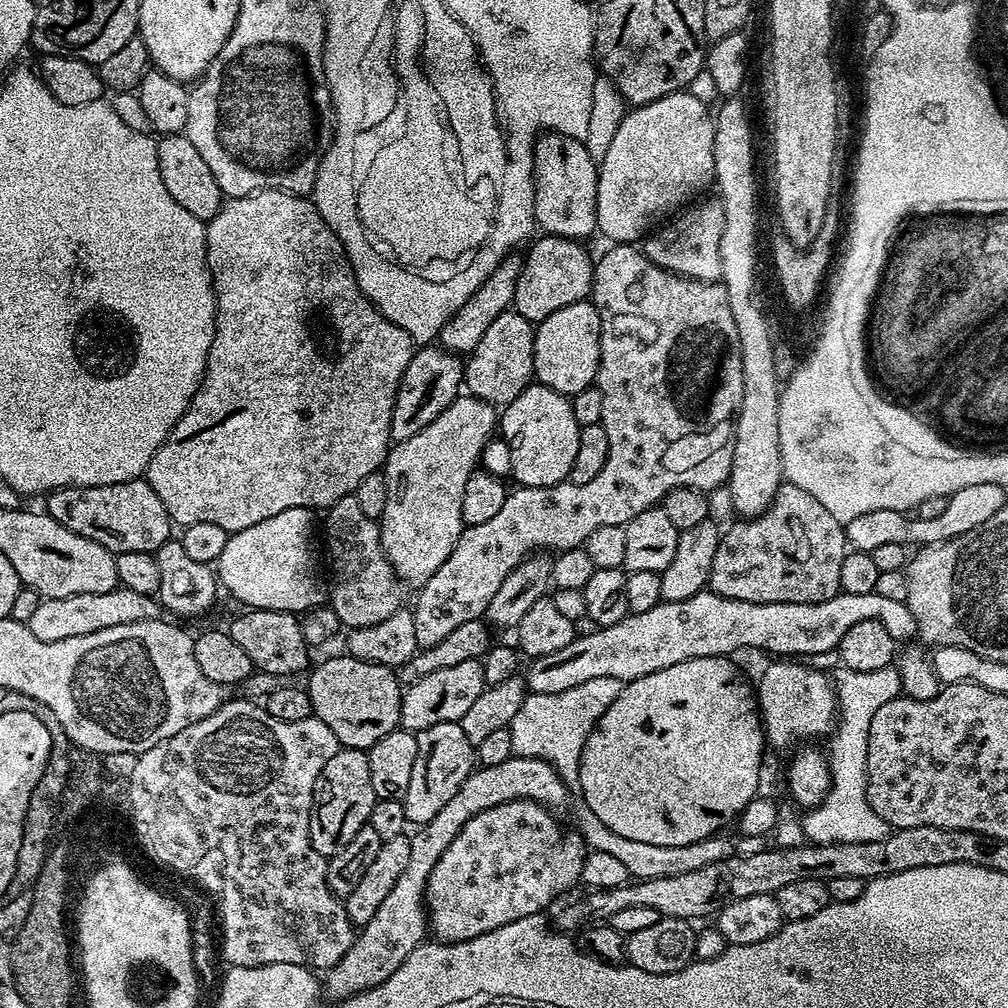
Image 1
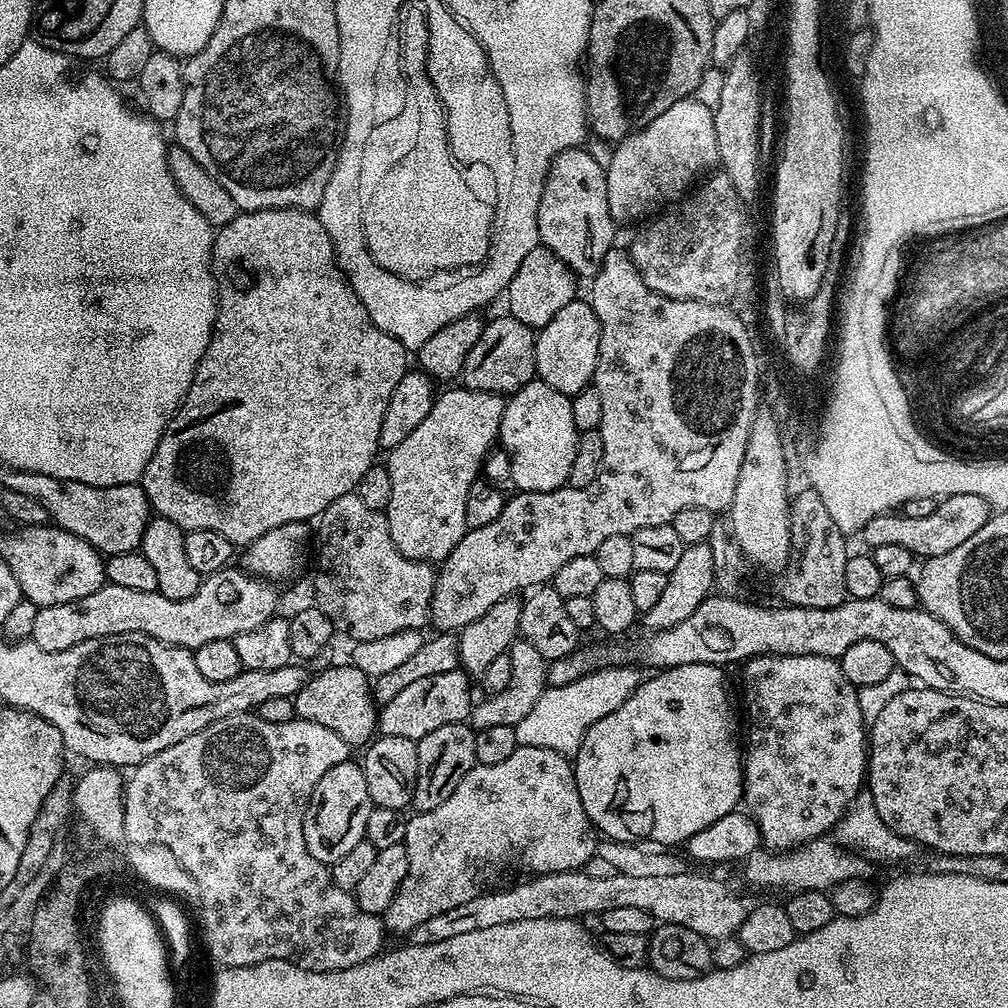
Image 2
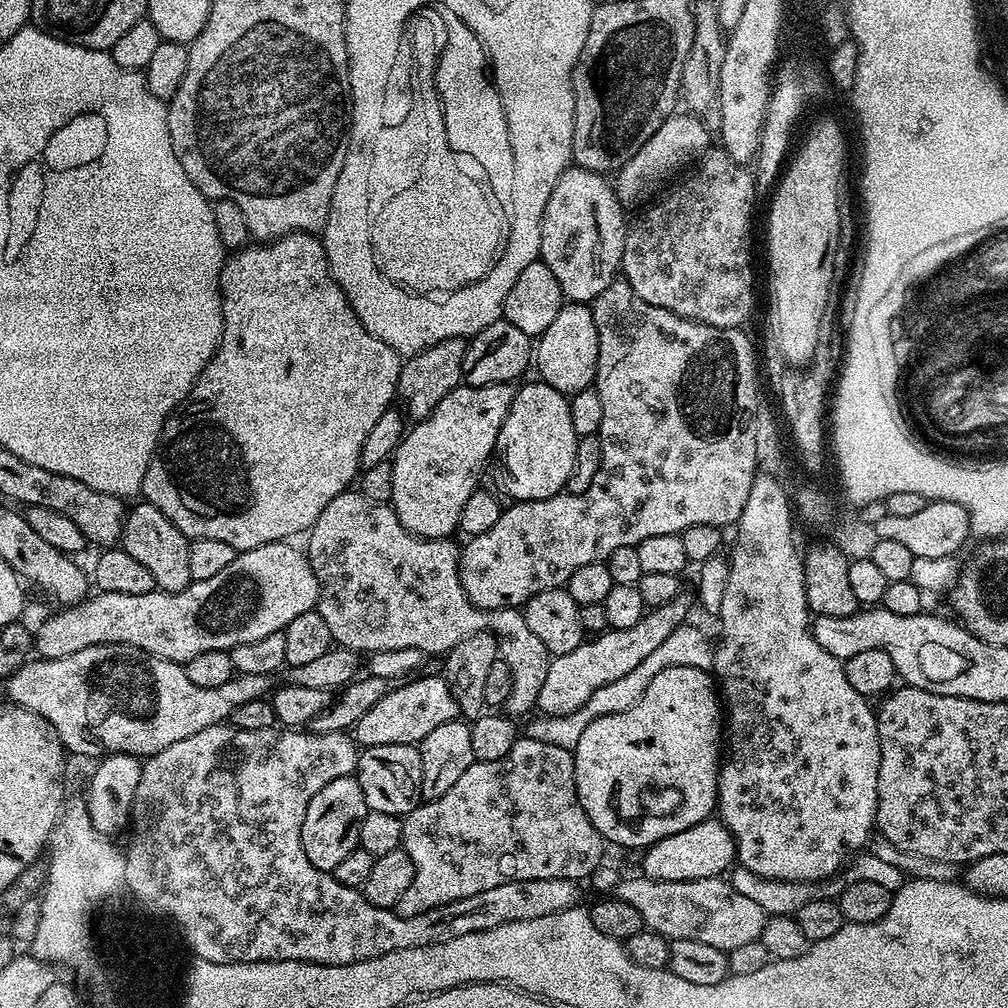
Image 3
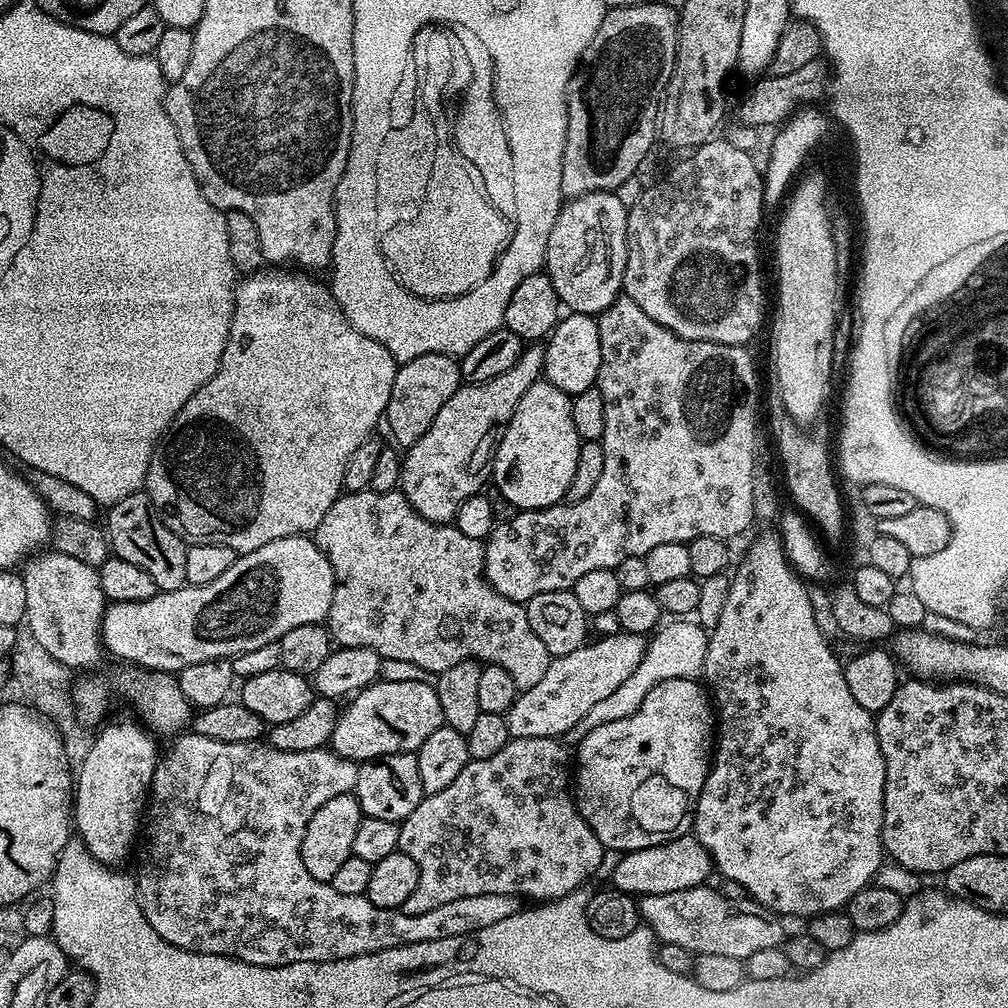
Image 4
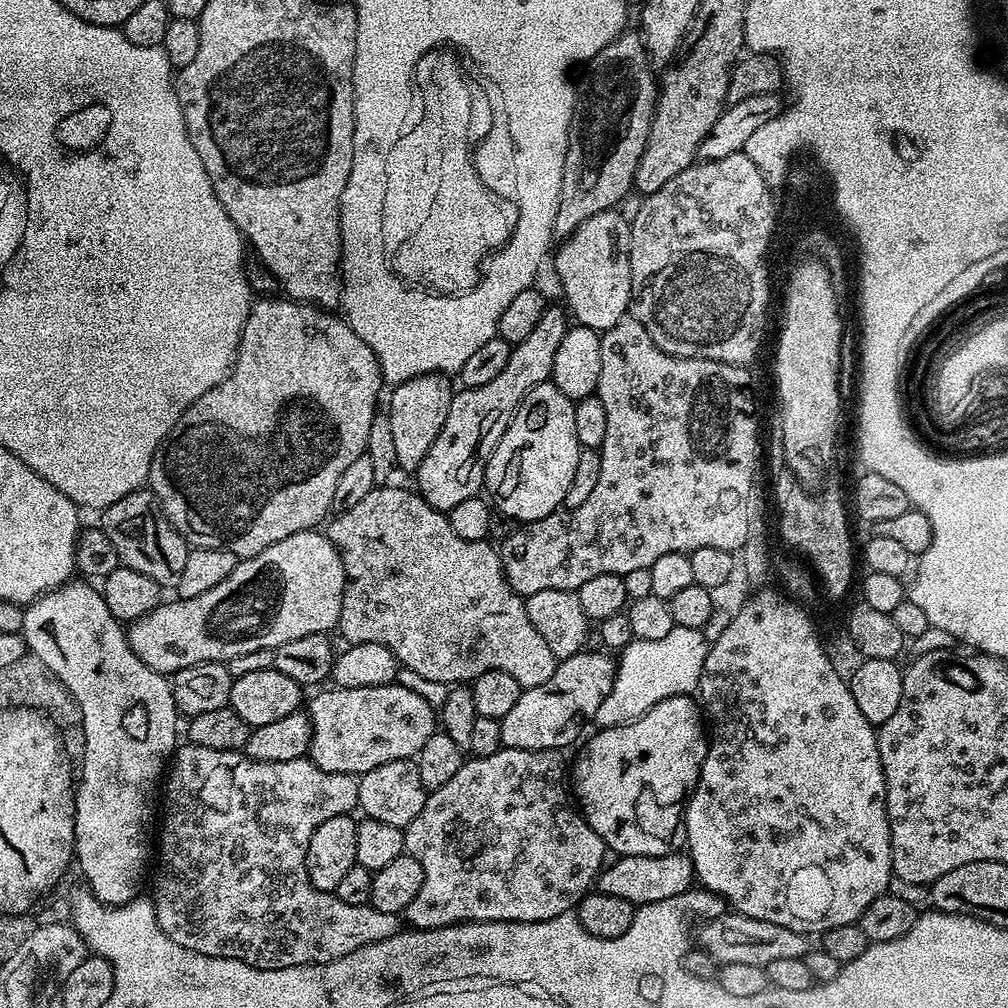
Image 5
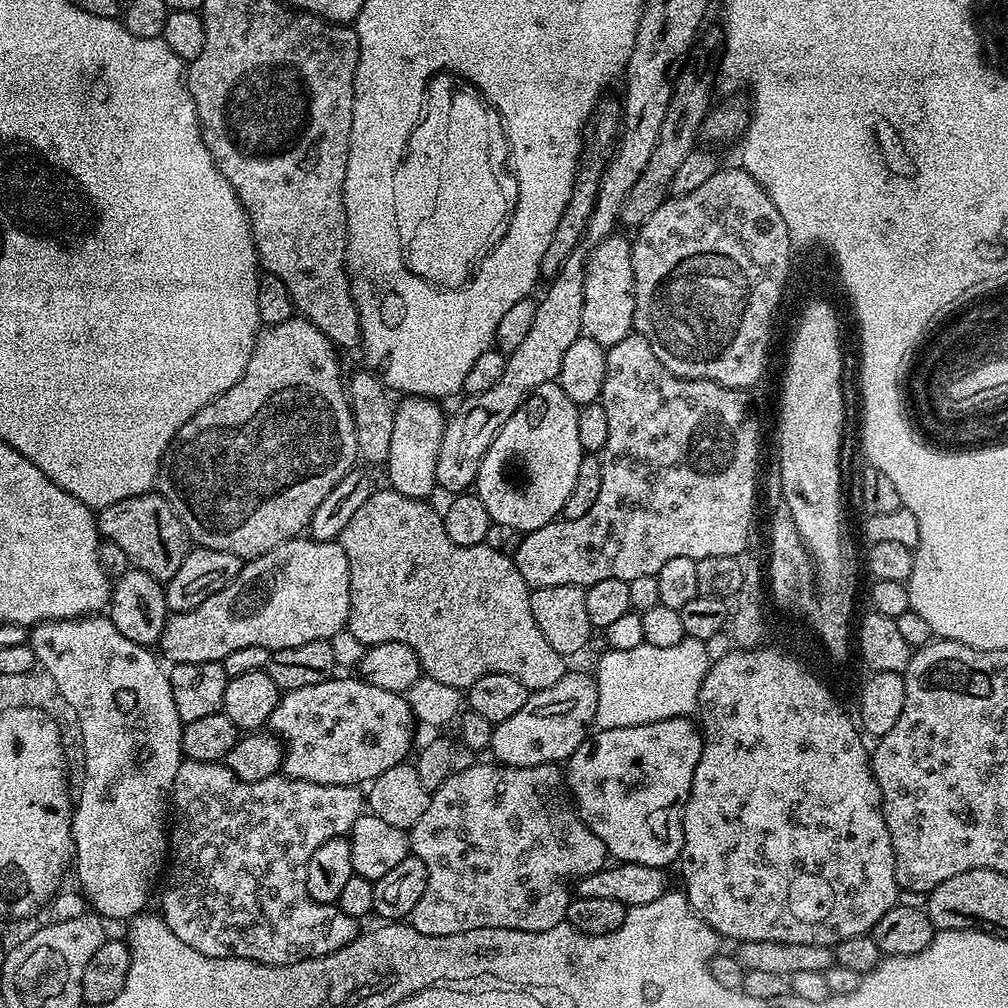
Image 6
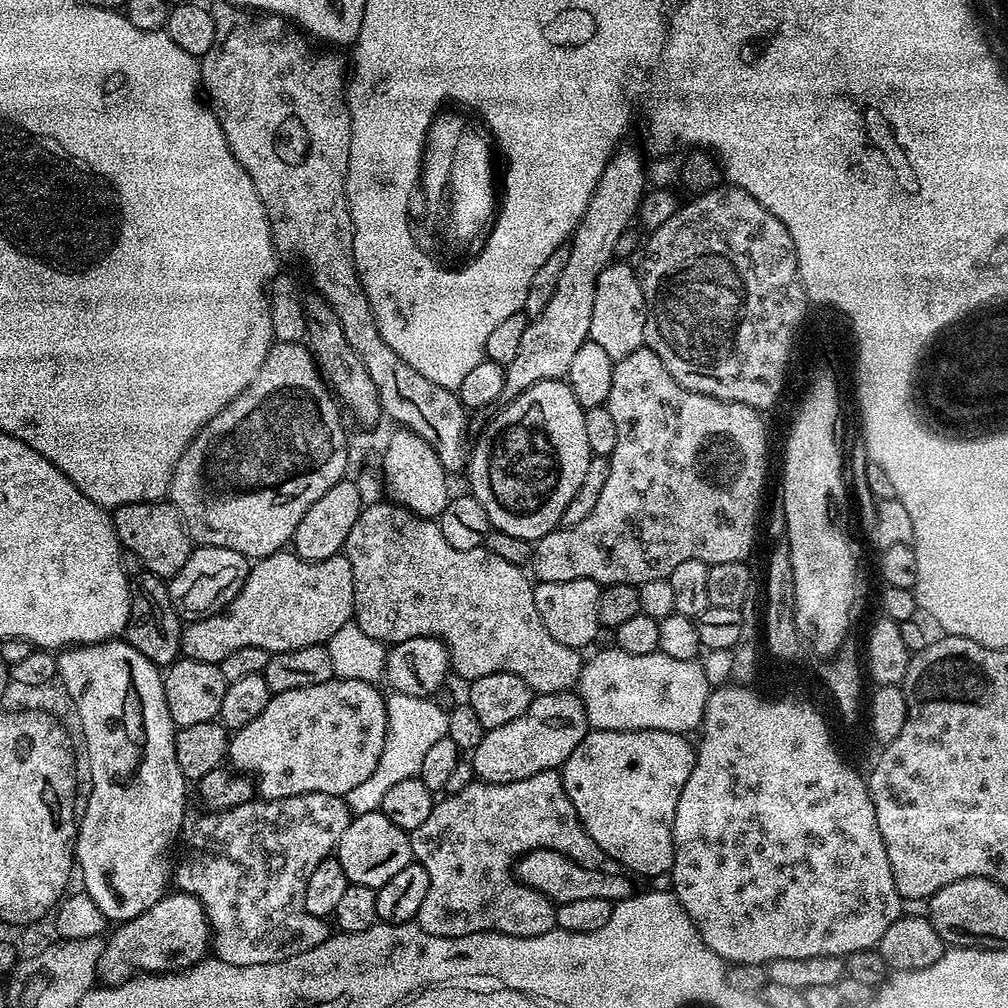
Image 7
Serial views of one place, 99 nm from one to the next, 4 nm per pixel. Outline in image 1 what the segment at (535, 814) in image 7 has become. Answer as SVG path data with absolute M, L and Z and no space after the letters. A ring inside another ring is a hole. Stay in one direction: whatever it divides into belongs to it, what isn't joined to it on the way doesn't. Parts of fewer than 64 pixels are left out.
M512 757L501 765L475 769L454 797L450 798L450 802L430 822L421 825L415 835L409 837L411 846L406 871L398 878L398 882L394 882L390 894L386 894L374 918L370 918L370 922L359 929L342 962L327 969L325 976L328 977L323 977L322 980L323 995L328 1000L330 998L330 1001L337 1002L386 982L386 978L390 978L390 974L394 974L394 970L406 962L408 955L419 944L425 943L430 917L424 903L424 891L430 870L434 870L438 858L449 848L458 830L470 817L490 806L501 805L502 802L532 800L545 807L555 808L554 806L562 805L565 798L568 798L568 791L560 775L541 759Z

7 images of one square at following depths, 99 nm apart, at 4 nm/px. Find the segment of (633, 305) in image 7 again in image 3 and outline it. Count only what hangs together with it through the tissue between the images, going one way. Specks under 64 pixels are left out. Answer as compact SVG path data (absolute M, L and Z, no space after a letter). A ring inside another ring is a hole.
M569 166L558 178L558 182L554 182L554 190L550 190L548 201L546 202L546 210L540 213L540 259L544 261L546 266L550 266L550 274L554 274L554 278L558 278L558 286L562 286L565 297L572 302L591 302L596 300L598 294L602 294L602 290L606 290L606 286L610 286L610 282L617 279L618 273L621 271L620 259L624 249L624 233L626 231L624 212L626 212L626 208L617 198L615 187L609 181L607 184L604 180L607 179L599 172L591 172L585 168Z

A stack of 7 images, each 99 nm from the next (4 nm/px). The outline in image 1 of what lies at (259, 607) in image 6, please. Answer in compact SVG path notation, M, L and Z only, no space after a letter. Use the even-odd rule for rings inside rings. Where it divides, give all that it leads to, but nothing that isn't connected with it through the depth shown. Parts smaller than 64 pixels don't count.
M118 586L106 594L74 594L70 598L41 599L26 623L34 638L42 638L42 642L62 642L62 638L78 638L78 634L94 634L94 630L107 630L110 626L155 620L161 612L159 603L153 597L134 594L134 590Z

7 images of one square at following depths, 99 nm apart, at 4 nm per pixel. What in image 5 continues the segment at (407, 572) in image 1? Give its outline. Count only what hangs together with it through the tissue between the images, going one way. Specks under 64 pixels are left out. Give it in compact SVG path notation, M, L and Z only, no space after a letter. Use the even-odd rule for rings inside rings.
M545 307L538 326L530 330L530 338L513 347L510 362L506 362L502 374L486 382L486 386L461 387L453 395L450 414L446 414L446 422L438 438L434 438L430 450L426 450L426 458L422 458L414 473L415 487L431 508L447 514L451 508L458 506L458 502L466 502L466 498L477 495L484 488L488 460L510 426L518 406L526 394L534 390L534 386L551 381L554 354L558 354L558 346L562 346L562 338L570 327L565 309L560 308Z

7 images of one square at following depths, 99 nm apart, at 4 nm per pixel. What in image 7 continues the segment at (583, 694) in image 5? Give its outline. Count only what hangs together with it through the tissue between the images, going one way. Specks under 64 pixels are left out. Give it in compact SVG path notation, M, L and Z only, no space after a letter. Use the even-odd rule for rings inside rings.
M575 691L533 695L526 714L518 714L506 726L489 728L482 742L470 753L472 775L488 784L512 783L539 771L559 769L574 754L574 746L590 731L584 703Z

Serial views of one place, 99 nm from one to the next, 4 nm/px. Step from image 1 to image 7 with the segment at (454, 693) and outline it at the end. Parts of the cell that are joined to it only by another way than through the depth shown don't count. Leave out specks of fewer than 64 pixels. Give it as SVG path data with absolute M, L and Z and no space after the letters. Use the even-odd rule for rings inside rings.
M333 678L318 686L275 693L266 710L262 710L254 722L246 722L246 726L231 733L227 763L237 773L251 774L255 791L266 800L294 798L303 792L347 797L354 786L366 782L370 774L374 774L378 758L382 758L388 729L388 705L385 695L381 695L376 687L367 680Z

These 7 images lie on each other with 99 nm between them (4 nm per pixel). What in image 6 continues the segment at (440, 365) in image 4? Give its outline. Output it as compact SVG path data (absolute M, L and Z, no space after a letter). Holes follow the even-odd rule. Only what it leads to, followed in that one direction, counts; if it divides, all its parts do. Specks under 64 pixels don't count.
M404 396L395 405L394 431L390 438L390 454L386 461L387 483L406 498L424 500L432 491L437 491L436 467L438 450L442 446L442 434L446 412L439 408L435 399L426 396Z

